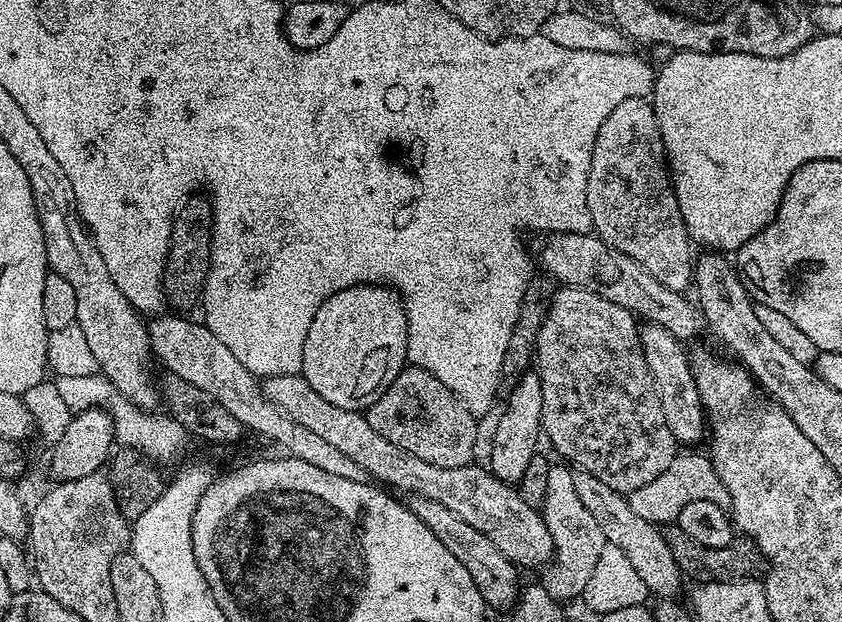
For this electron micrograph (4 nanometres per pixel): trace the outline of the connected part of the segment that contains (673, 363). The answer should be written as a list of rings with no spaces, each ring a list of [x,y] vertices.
[[[645,323],[641,327],[640,341],[646,366],[650,366],[652,381],[656,384],[658,398],[662,402],[662,414],[666,414],[666,426],[670,426],[670,434],[674,434],[677,445],[696,446],[706,436],[706,413],[694,382],[689,353],[684,353],[685,345],[670,330],[654,323]]]

